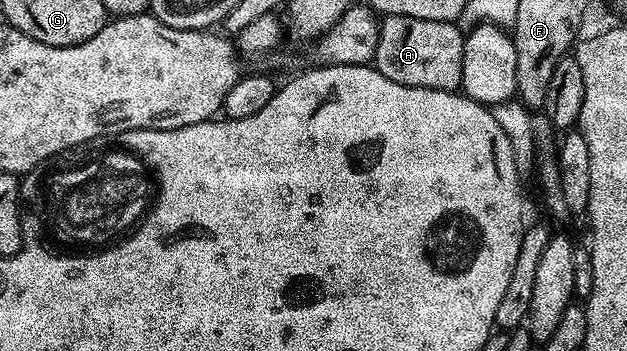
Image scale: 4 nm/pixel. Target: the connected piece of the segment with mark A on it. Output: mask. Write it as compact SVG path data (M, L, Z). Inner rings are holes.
M382 16L372 64L384 78L404 86L457 92L462 86L465 40L463 29L449 20Z

